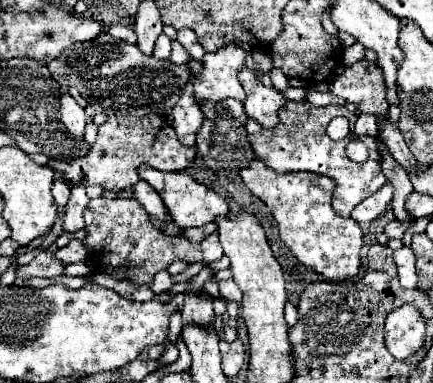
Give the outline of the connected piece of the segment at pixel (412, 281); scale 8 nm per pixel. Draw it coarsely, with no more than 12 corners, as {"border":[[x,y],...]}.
{"border":[[408,246],[394,252],[404,288],[416,288],[416,258]]}

